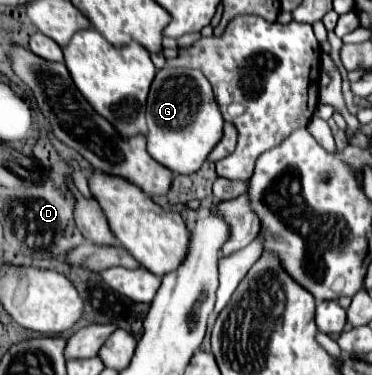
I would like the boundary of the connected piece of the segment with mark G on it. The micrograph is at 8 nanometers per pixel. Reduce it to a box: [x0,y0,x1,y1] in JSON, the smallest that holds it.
[147,70,223,174]

